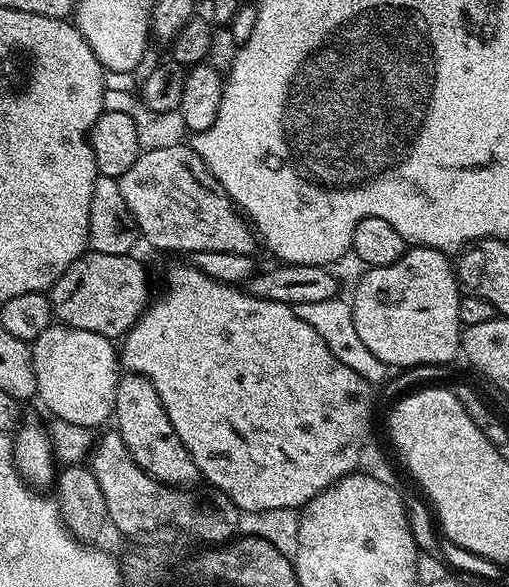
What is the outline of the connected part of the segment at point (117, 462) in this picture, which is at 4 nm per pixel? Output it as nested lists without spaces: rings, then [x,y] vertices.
[[[117,436],[106,438],[95,445],[89,459],[90,471],[100,483],[100,492],[104,492],[106,516],[111,527],[115,526],[126,538],[142,538],[145,534],[154,534],[161,526],[175,526],[178,532],[198,530],[197,541],[202,544],[223,544],[235,537],[233,521],[209,522],[201,518],[188,503],[182,502],[177,489],[164,486],[147,474],[128,474],[136,460],[128,452],[124,440]]]

